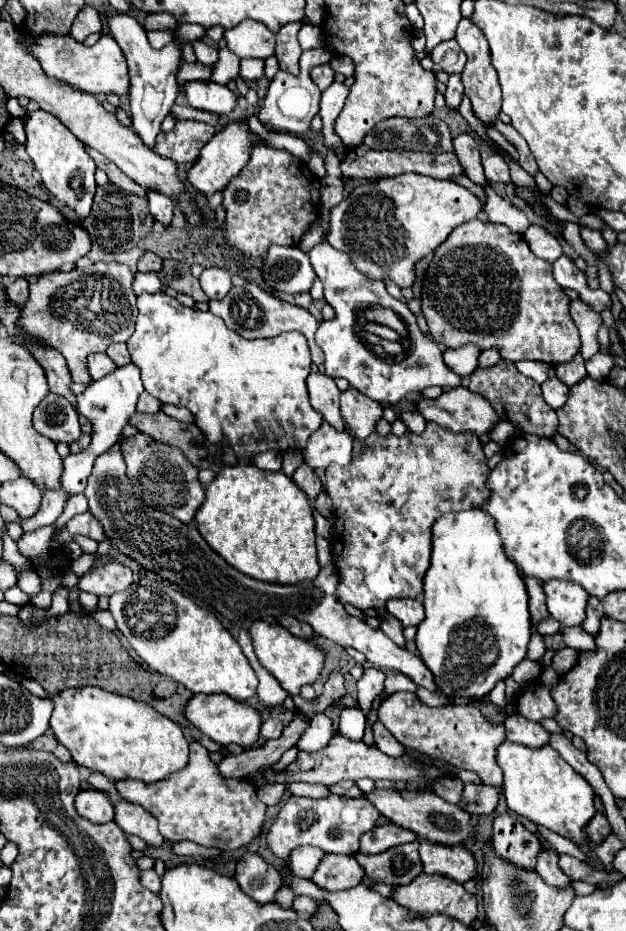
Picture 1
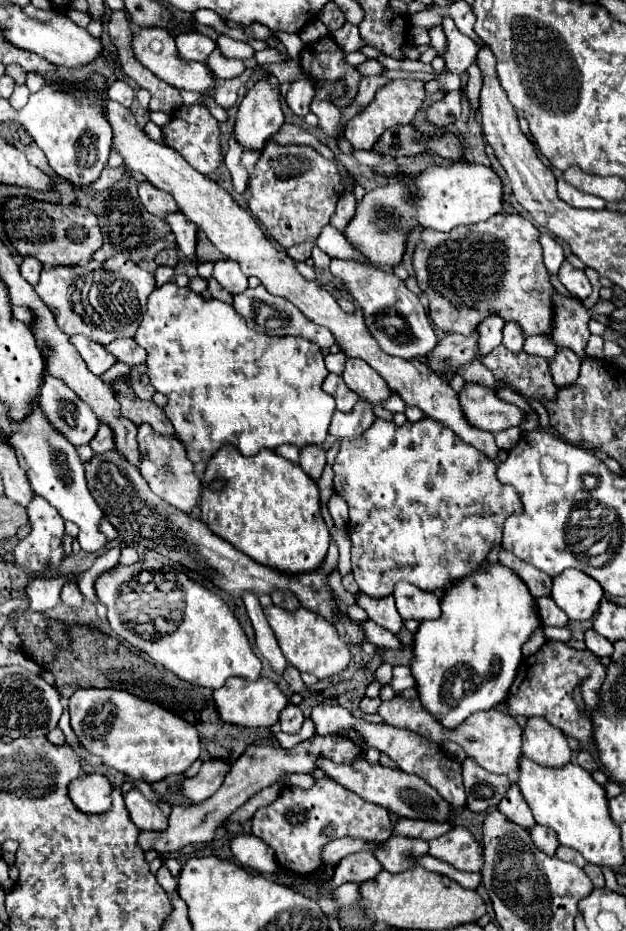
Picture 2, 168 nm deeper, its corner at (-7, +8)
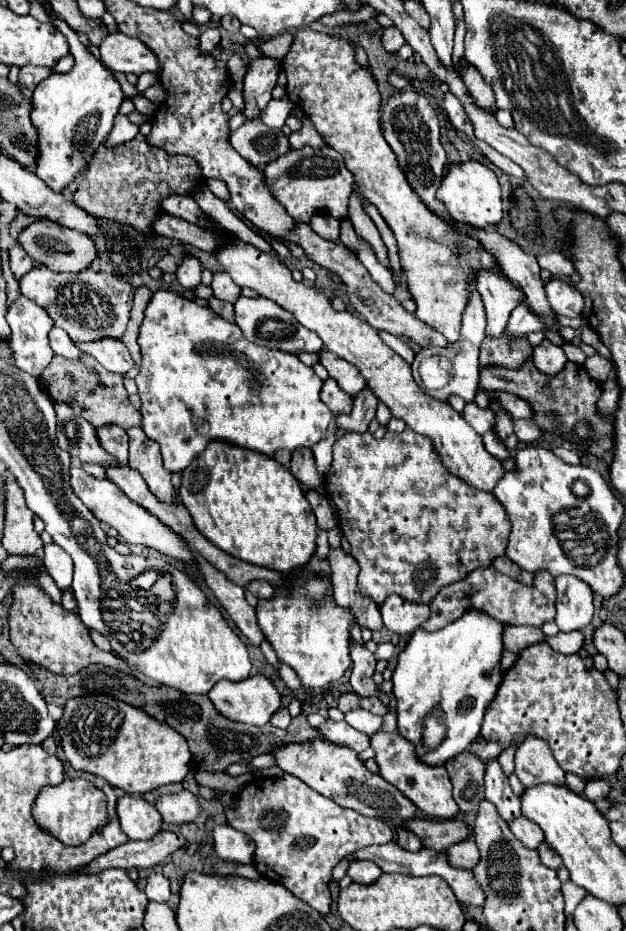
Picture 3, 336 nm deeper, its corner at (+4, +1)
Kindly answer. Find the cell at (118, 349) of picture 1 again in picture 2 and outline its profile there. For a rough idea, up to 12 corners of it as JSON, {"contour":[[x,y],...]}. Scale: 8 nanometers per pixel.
{"contour":[[133,338],[105,346],[117,362],[137,366],[145,362],[145,348]]}

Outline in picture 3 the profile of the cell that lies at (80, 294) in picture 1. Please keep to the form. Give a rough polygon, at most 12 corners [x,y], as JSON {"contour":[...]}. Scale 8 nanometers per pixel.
{"contour":[[110,273],[20,279],[74,343],[122,339],[134,287]]}

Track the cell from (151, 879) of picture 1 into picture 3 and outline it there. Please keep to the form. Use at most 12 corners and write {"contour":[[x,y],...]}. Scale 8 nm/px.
{"contour":[[164,875],[148,877],[146,897],[150,901],[168,903],[170,883]]}

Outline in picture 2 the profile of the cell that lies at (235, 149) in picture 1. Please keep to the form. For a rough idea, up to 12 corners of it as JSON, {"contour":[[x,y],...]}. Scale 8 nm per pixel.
{"contour":[[265,76],[247,90],[233,132],[263,148],[283,122],[281,92]]}

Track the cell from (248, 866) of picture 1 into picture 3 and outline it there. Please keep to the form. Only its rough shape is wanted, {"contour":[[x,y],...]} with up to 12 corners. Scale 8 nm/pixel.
{"contour":[[230,825],[214,827],[220,859],[238,865],[254,861],[254,841]]}

